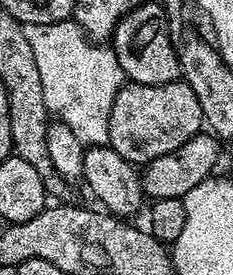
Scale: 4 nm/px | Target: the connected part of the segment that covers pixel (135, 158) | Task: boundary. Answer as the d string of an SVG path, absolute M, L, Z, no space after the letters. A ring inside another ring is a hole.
M184 79L162 85L125 83L115 95L115 103L111 103L107 144L116 153L123 155L123 159L130 161L133 166L144 167L150 165L155 159L159 159L159 155L167 155L171 151L183 147L183 143L187 143L187 139L191 139L196 133L202 132L204 125L205 116L199 107L199 99L195 99L195 91L191 91L191 87Z

